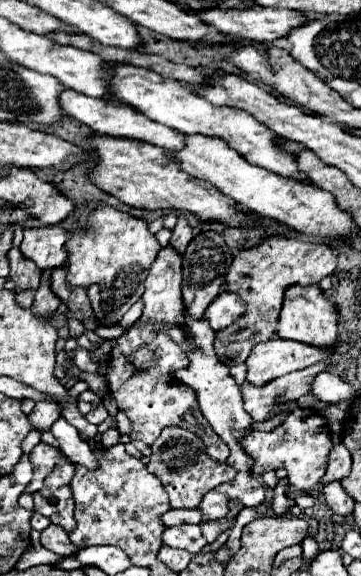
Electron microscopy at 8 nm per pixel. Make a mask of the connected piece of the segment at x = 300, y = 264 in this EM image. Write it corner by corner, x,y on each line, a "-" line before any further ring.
269,237
263,245
253,249
243,249
235,255
227,277
225,277
225,289
235,291
245,305
245,313
233,321
223,331
215,333
215,353
221,363
245,363
245,359
251,353
253,343
267,341
277,331
277,317
281,311
285,289
291,285
313,285
319,283
323,277
333,275
337,265
337,255
327,245
313,245
313,243
301,243
297,239
287,237

